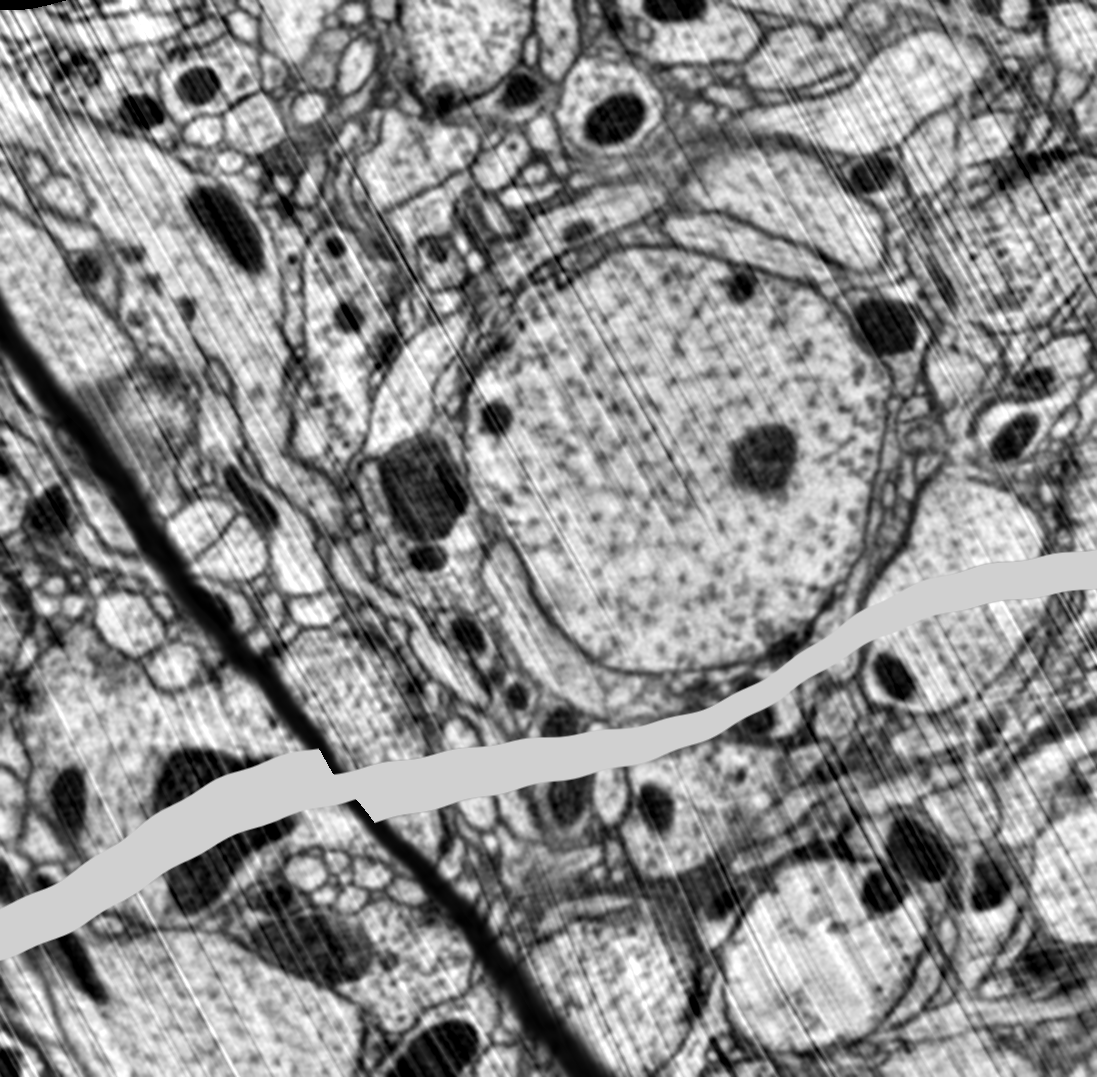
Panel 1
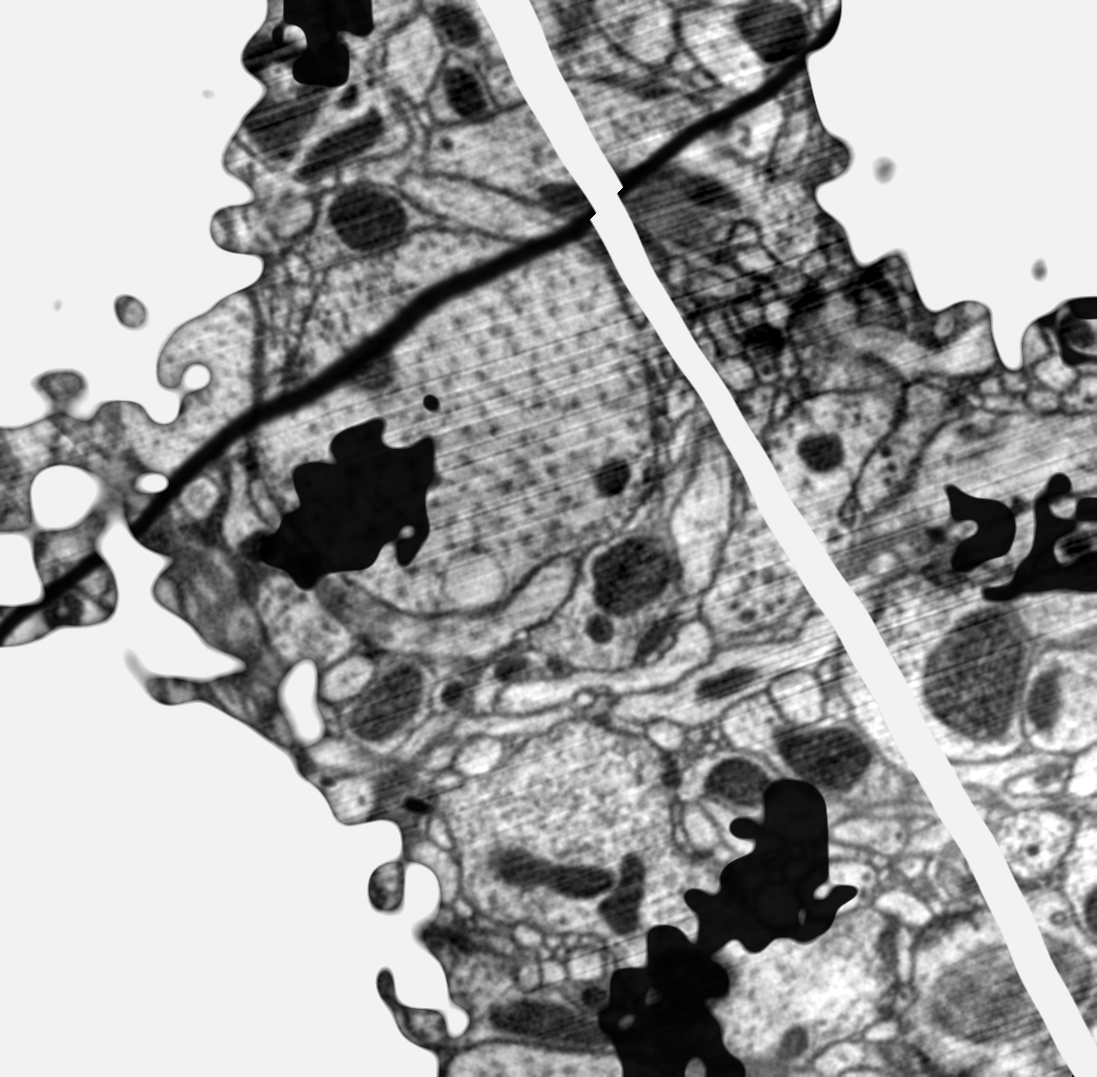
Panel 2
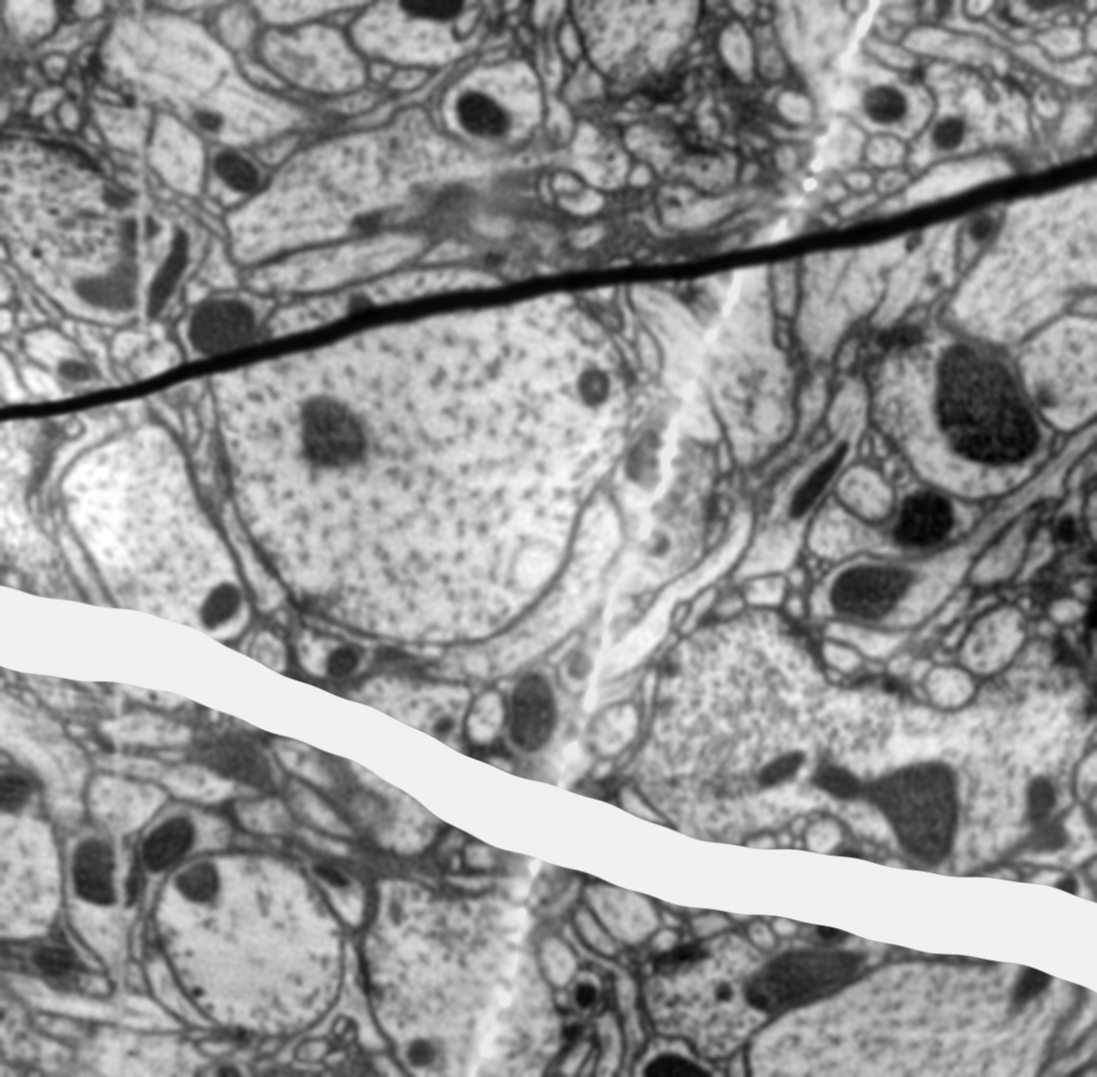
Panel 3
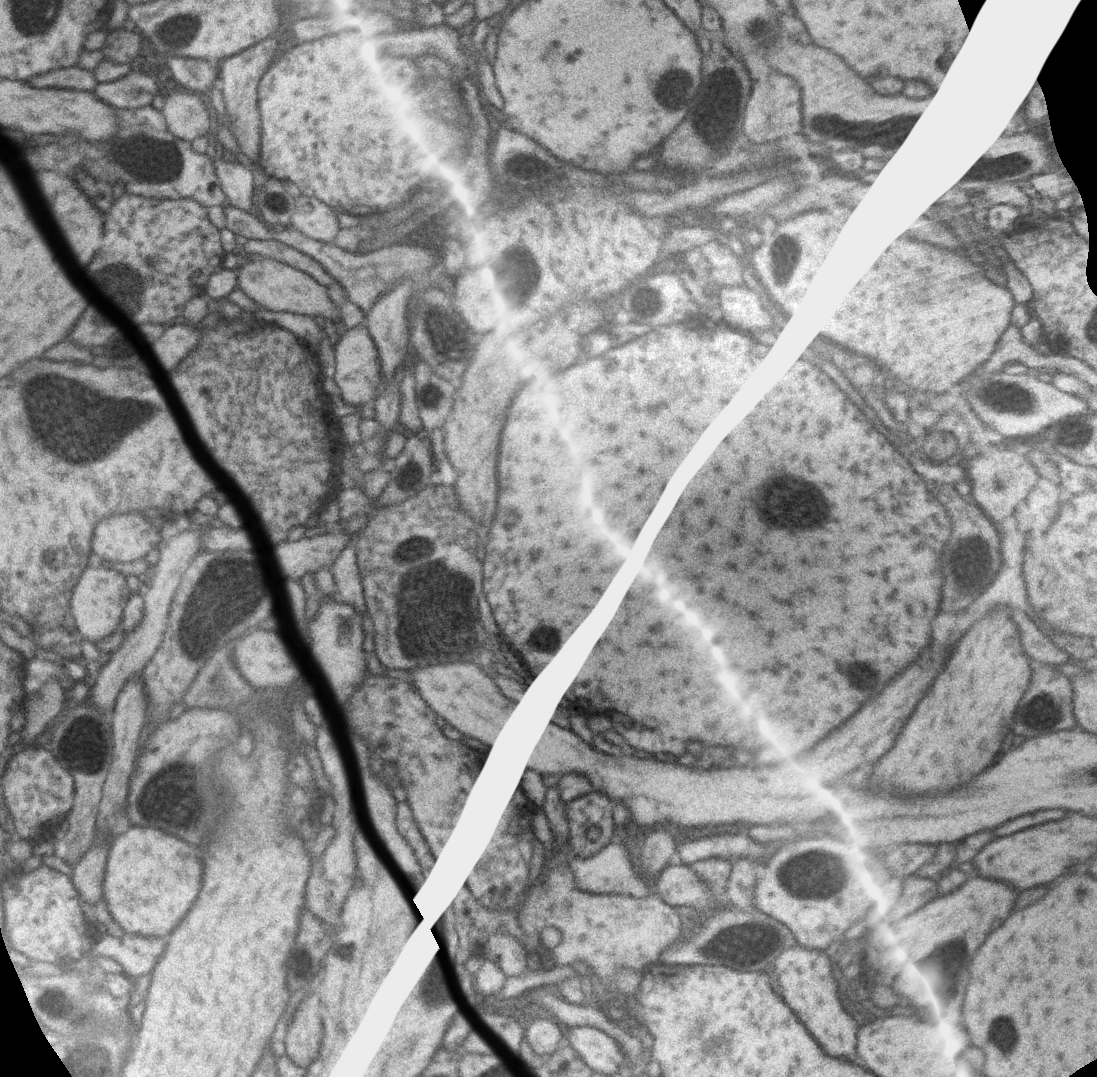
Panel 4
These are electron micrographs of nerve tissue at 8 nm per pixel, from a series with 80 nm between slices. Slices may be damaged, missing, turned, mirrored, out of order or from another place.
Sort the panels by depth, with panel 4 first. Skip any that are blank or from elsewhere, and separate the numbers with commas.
4, 1, 3, 2

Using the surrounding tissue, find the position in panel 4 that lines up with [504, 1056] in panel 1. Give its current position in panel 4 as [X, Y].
[192, 127]

